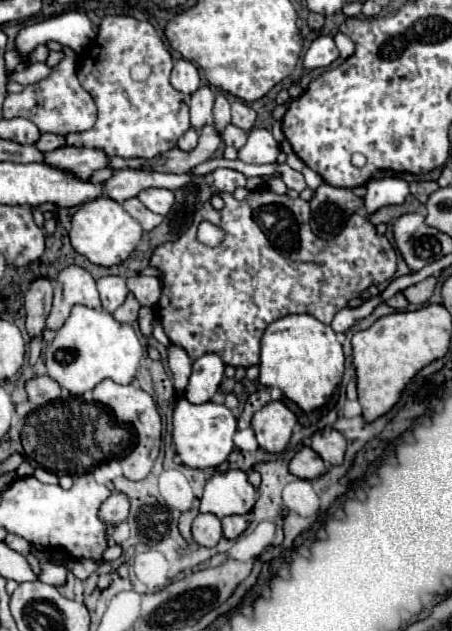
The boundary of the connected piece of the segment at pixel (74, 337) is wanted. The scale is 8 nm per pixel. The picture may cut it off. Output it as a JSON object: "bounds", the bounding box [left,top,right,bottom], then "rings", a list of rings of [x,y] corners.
{"bounds":[44,306,144,396],"rings":[[[74,306],[70,318],[56,332],[56,338],[44,348],[44,362],[50,378],[54,378],[70,394],[80,396],[104,378],[118,384],[130,384],[140,368],[142,354],[144,346],[130,324],[116,322],[114,316],[104,310]]]}

